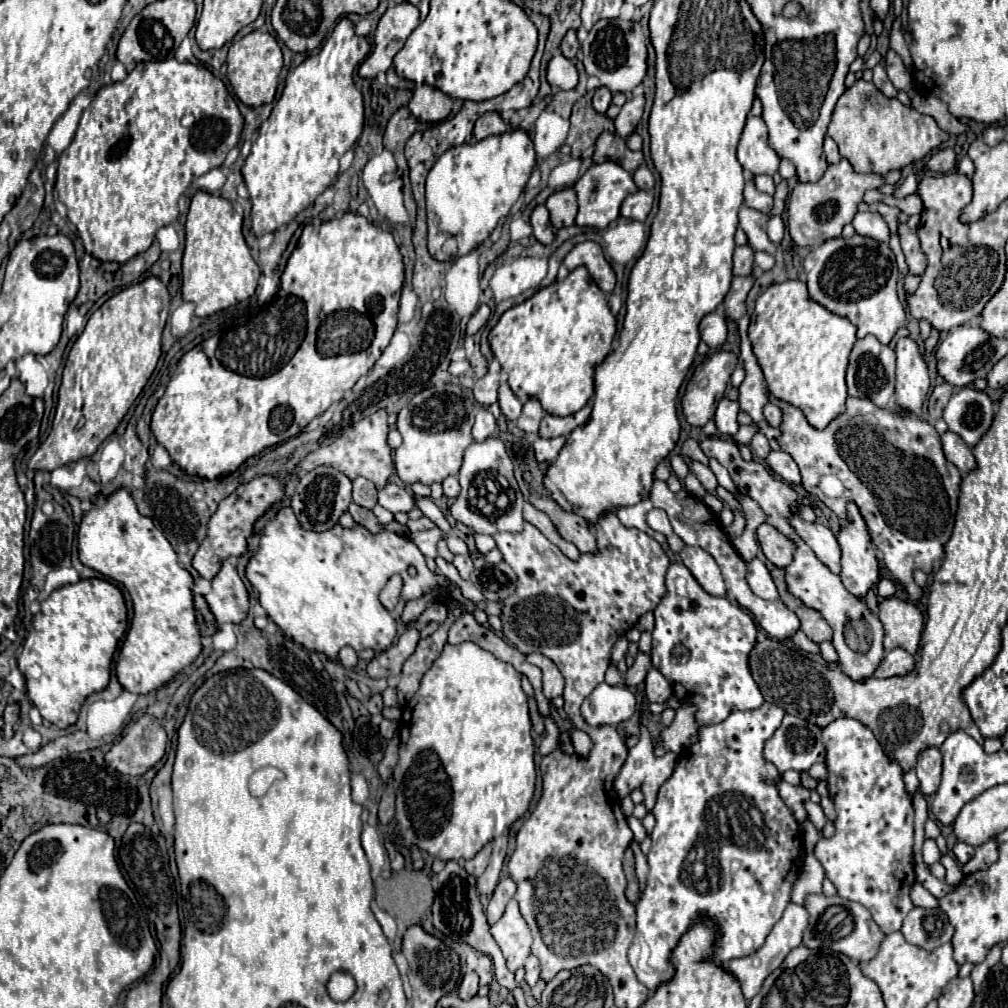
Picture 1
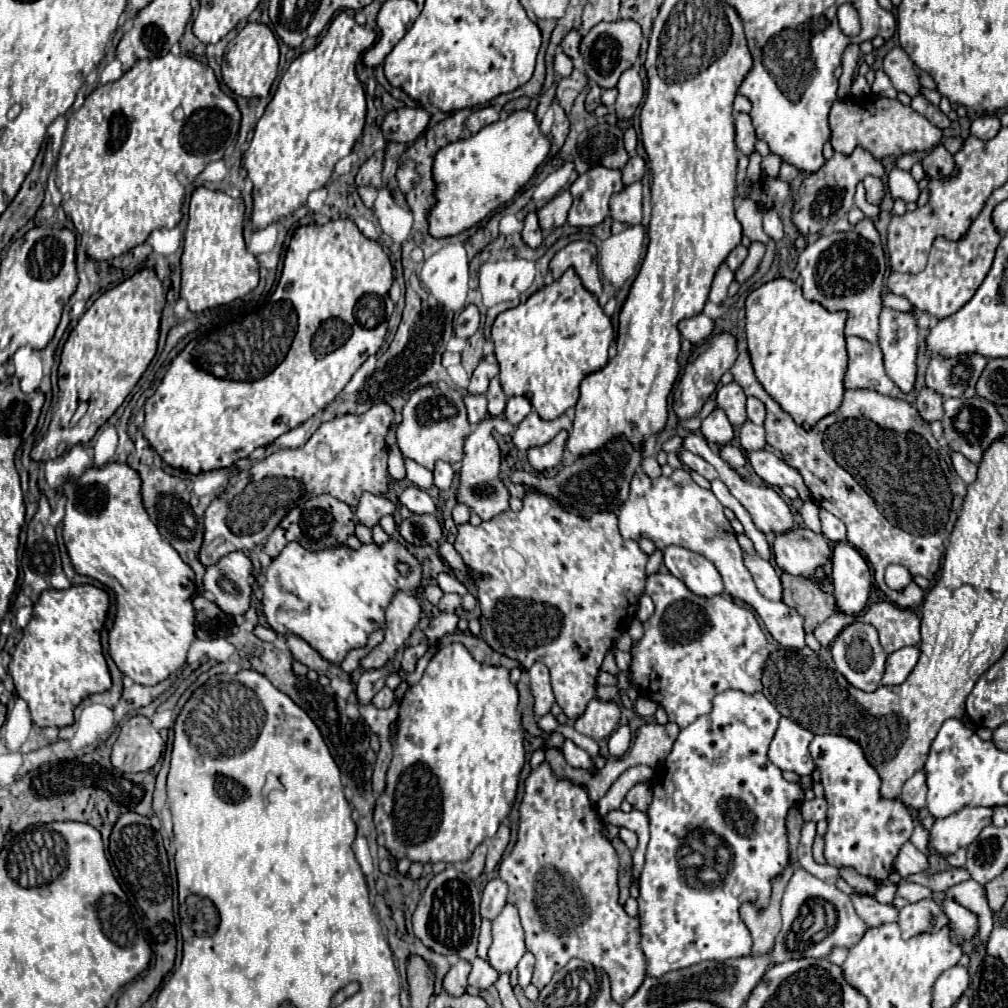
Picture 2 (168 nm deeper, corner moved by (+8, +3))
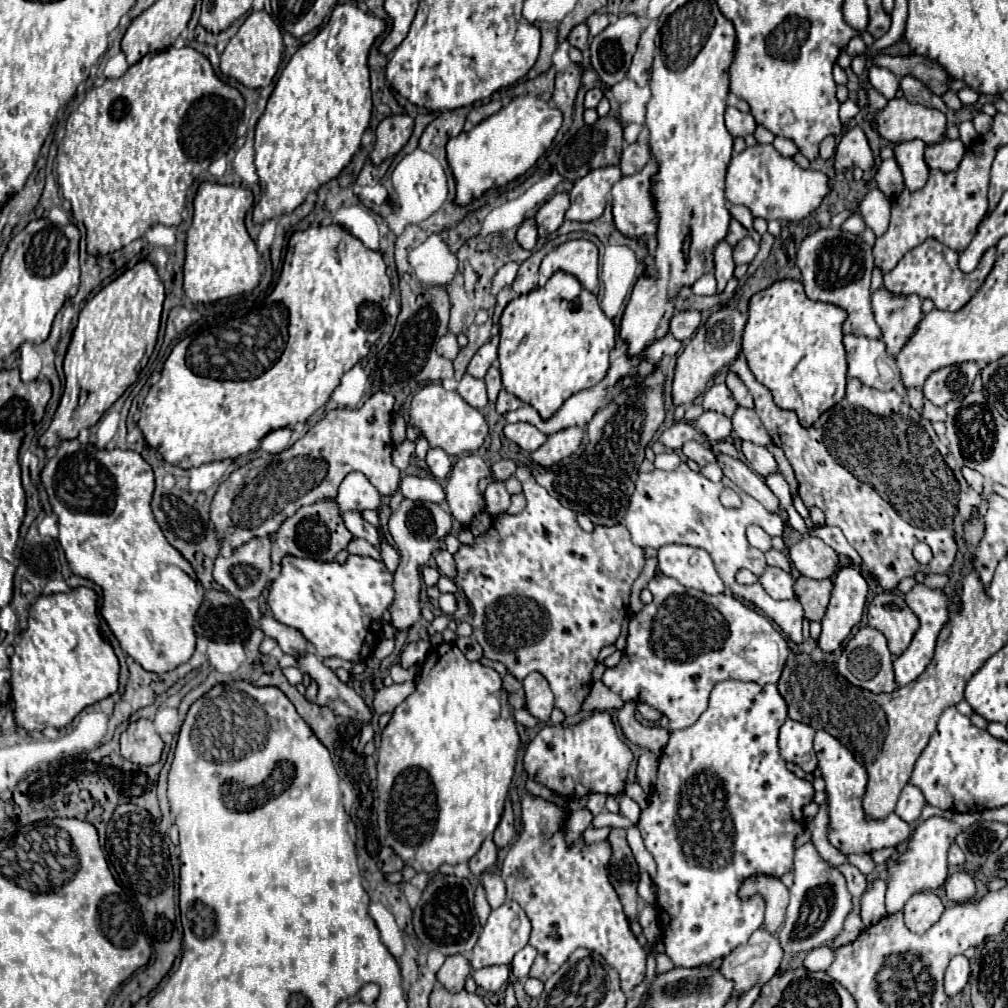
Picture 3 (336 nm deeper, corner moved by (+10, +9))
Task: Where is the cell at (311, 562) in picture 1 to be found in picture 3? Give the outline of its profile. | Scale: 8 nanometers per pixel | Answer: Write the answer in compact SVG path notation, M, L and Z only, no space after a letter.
M350 554L344 564L286 556L280 576L270 584L266 602L278 622L300 630L314 644L318 658L338 656L358 662L372 654L376 628L380 630L382 614L392 598L392 572L370 556Z

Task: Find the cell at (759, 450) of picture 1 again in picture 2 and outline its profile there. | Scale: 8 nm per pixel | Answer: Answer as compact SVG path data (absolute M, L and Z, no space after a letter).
M746 420L740 428L740 444L746 452L754 452L754 450L760 450L766 446L766 440L764 440L764 428L762 426L756 426L754 422Z

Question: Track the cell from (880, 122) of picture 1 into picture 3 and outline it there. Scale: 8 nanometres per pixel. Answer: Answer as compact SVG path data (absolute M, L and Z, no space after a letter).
M892 98L878 110L872 120L876 122L878 134L892 142L908 142L914 138L926 144L936 144L946 132L946 116L934 108L910 104L906 98Z

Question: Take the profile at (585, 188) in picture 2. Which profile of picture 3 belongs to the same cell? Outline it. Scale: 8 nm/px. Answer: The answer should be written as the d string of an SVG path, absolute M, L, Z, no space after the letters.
M604 166L590 170L584 178L574 182L574 188L570 190L570 208L566 212L566 220L576 222L592 222L602 216L606 198L610 194L612 184L616 184L622 178L618 166Z

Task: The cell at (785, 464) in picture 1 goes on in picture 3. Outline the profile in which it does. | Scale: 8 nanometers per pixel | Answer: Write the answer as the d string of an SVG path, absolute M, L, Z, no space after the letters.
M742 442L742 452L744 452L750 468L754 472L762 474L764 478L778 472L778 464L776 464L774 456L764 446L758 446L758 444L752 444L752 442Z

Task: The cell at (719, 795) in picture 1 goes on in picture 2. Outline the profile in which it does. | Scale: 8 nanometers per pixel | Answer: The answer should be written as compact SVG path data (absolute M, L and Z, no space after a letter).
M724 690L716 694L712 700L712 712L696 718L688 728L680 730L680 736L676 738L672 752L666 756L664 764L656 770L654 780L650 782L650 788L654 792L652 804L646 812L648 824L650 824L650 842L646 850L646 864L640 876L640 896L638 896L638 918L640 918L640 934L642 934L642 950L646 954L648 962L648 976L660 978L666 972L688 968L706 960L728 960L728 958L740 958L748 956L752 950L752 936L746 924L740 920L740 906L744 902L752 902L756 906L766 906L770 900L770 880L776 878L786 866L788 866L788 840L786 840L786 816L790 808L798 806L804 800L804 790L800 784L792 784L782 778L782 770L774 766L768 760L768 746L774 738L774 732L778 728L780 712L768 702L768 698L762 692L756 694L744 694L740 690Z

